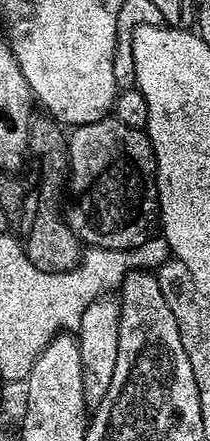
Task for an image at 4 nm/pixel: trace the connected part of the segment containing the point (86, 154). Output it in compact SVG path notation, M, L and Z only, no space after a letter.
M109 115L94 123L75 126L67 134L68 145L68 171L67 188L72 188L72 206L67 206L66 220L74 235L80 239L85 246L94 249L137 249L142 243L151 241L158 229L158 218L160 215L160 197L156 194L156 156L152 150L152 140L148 138L147 132L143 129L126 127L114 115Z

